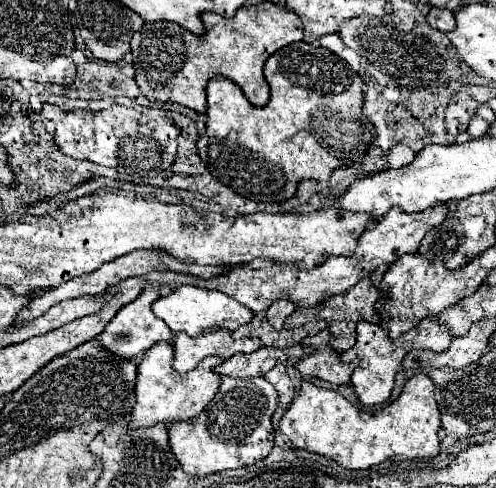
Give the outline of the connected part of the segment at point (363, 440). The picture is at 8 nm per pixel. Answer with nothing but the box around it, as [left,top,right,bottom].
[281,375,441,469]

